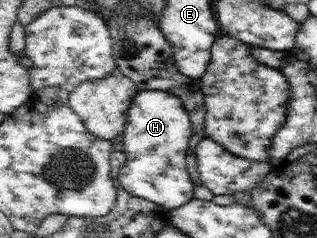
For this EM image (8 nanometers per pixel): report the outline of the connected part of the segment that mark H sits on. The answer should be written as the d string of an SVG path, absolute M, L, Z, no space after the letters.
M150 90L138 91L131 101L122 135L122 149L126 154L126 161L118 172L117 182L129 192L129 194L146 198L151 203L162 205L165 210L170 211L186 202L193 200L193 188L195 183L191 181L185 157L189 148L189 138L192 137L191 120L185 110L184 104L179 97L173 93Z

